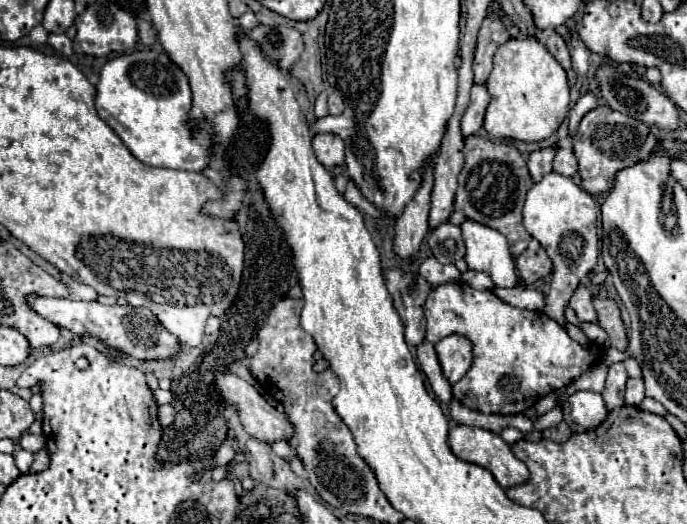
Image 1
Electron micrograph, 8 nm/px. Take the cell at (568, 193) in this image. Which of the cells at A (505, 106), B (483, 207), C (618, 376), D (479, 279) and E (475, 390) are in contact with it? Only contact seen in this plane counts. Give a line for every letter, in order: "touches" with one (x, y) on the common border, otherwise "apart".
A: apart
B: touches (522, 212)
C: apart
D: apart
E: touches (553, 319)

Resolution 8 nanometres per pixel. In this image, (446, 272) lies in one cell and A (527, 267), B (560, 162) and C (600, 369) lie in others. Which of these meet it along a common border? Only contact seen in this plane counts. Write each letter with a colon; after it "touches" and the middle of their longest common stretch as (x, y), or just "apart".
A: apart
B: apart
C: apart

